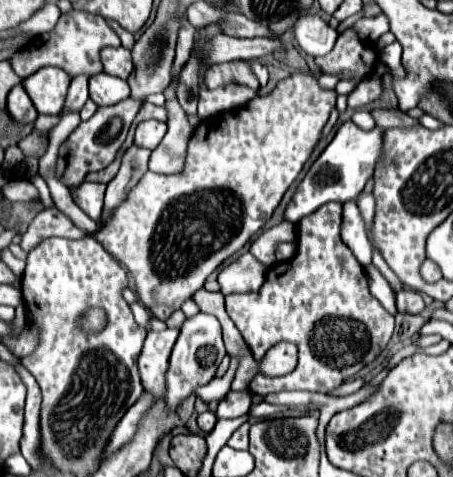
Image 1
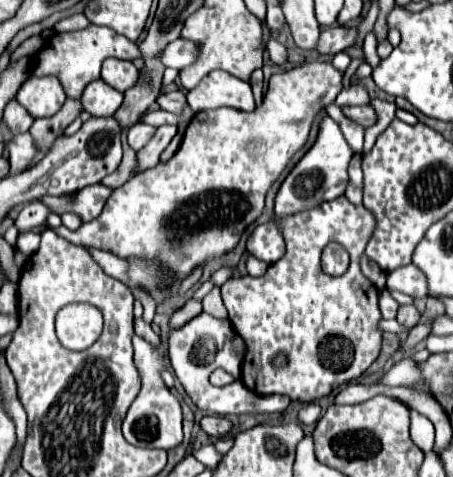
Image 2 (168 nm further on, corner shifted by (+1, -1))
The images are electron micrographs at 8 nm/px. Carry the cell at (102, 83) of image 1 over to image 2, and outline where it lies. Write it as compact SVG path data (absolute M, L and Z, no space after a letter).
M97 79L85 87L81 95L81 103L83 109L93 117L107 117L119 109L119 105L123 103L123 93L107 85L103 79Z

